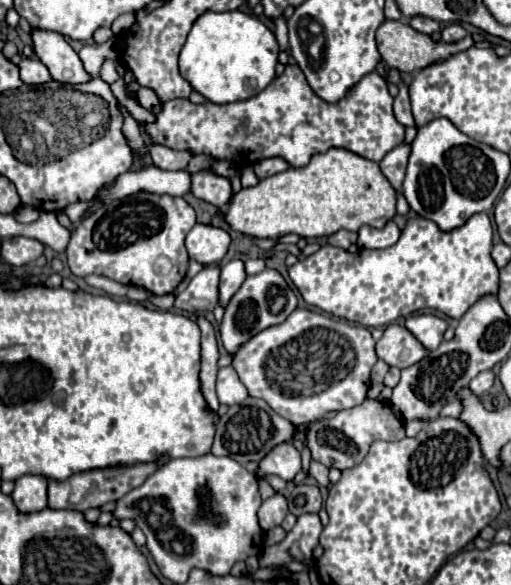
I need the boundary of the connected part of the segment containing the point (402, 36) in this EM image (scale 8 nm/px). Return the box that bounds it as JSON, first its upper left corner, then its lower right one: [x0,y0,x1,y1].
[376,20,474,72]

